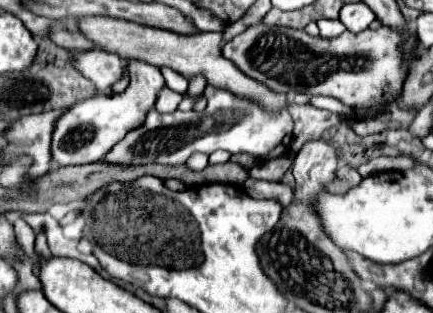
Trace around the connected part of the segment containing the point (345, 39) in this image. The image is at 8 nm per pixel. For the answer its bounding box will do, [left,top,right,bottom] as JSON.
[223,24,407,108]

